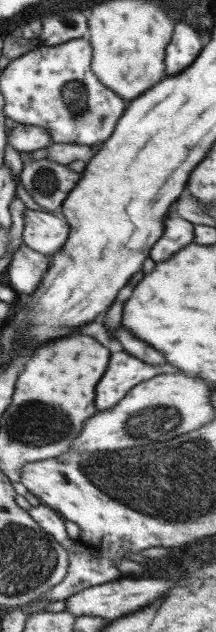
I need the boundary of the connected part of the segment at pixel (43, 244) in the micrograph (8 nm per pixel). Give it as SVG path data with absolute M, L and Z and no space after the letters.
M25 209L23 212L22 242L42 255L60 250L69 233L68 223L52 212Z

